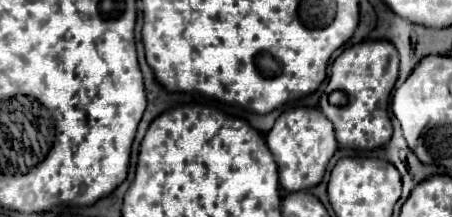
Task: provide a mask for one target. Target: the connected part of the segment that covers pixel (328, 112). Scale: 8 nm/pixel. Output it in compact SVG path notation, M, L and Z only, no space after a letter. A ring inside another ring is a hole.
M387 40L375 42L361 42L351 48L345 48L331 66L331 78L325 88L325 94L319 100L323 114L333 122L335 136L341 148L363 148L373 150L391 138L393 126L389 120L389 96L397 80L399 70L399 56L397 48ZM335 90L341 90L347 96L345 106L329 104L327 96Z

